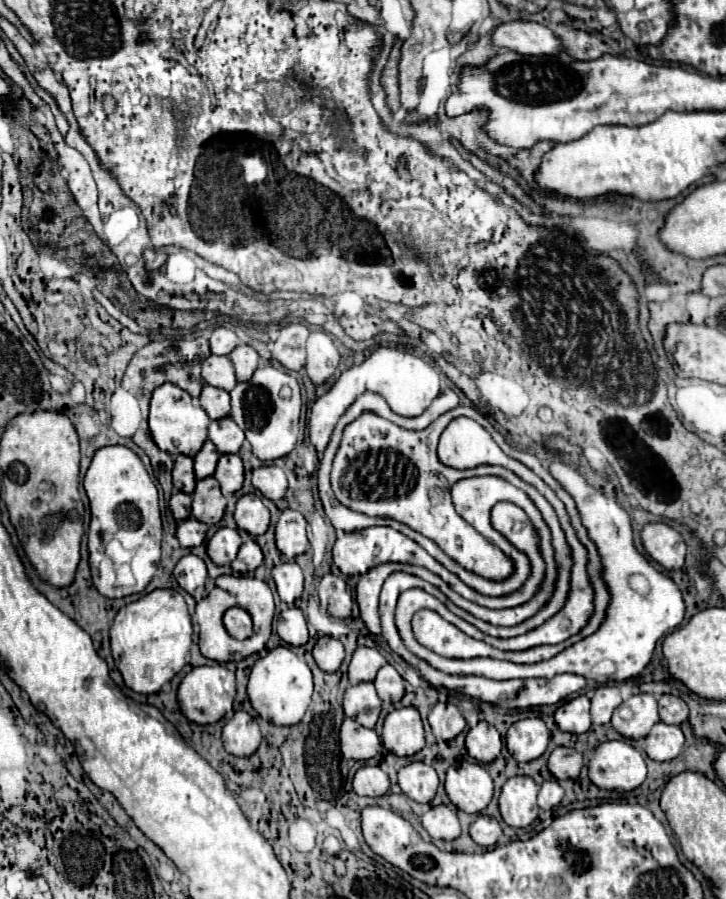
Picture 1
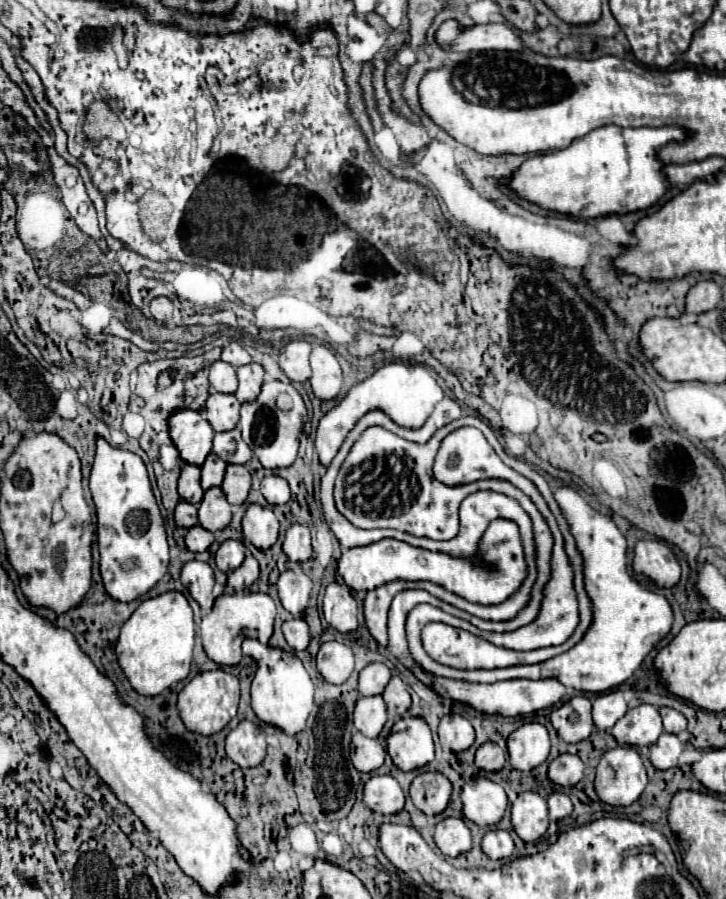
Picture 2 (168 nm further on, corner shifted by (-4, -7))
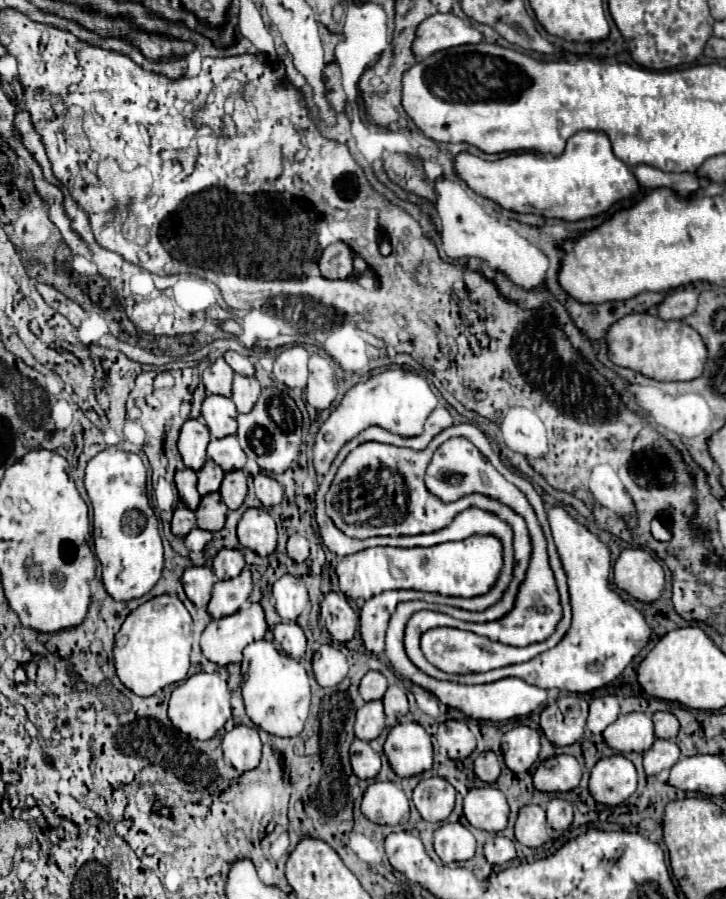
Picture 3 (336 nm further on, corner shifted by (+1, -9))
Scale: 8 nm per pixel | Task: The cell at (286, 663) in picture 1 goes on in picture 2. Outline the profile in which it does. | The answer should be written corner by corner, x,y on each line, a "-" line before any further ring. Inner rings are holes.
245,638
242,643
242,652
257,660
257,672
251,684
251,706
257,718
261,722
277,726
279,730
291,736
301,732
313,710
313,680
303,668
303,662
291,652
287,652
285,656
283,650
263,646
253,638
-
289,656
293,658
289,660

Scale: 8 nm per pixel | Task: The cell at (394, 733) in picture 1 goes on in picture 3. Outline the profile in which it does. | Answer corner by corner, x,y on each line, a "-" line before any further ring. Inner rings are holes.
416,722
398,724
390,730
384,754
400,778
418,776
432,768
432,742
426,730

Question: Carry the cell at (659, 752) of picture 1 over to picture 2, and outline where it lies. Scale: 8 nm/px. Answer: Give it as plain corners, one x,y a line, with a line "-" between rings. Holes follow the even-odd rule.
663,732
659,740
649,746
649,760
657,770
669,770
677,766
679,754
685,750
685,742
677,734

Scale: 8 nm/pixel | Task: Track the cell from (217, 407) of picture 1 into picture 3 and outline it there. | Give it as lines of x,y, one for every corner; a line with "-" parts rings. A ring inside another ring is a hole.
208,396
202,404
202,418
214,438
236,434
236,406
230,398

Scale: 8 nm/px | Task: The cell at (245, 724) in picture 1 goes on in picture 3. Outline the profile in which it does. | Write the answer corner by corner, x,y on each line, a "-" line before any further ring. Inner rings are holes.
234,726
224,734
224,758
238,770
254,770
262,756
262,742
258,736
258,728
250,726

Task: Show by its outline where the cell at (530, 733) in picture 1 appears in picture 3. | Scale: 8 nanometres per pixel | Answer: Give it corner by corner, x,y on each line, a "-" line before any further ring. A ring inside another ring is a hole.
528,726
512,728
502,736
504,762
512,772
526,772
538,758
540,734

